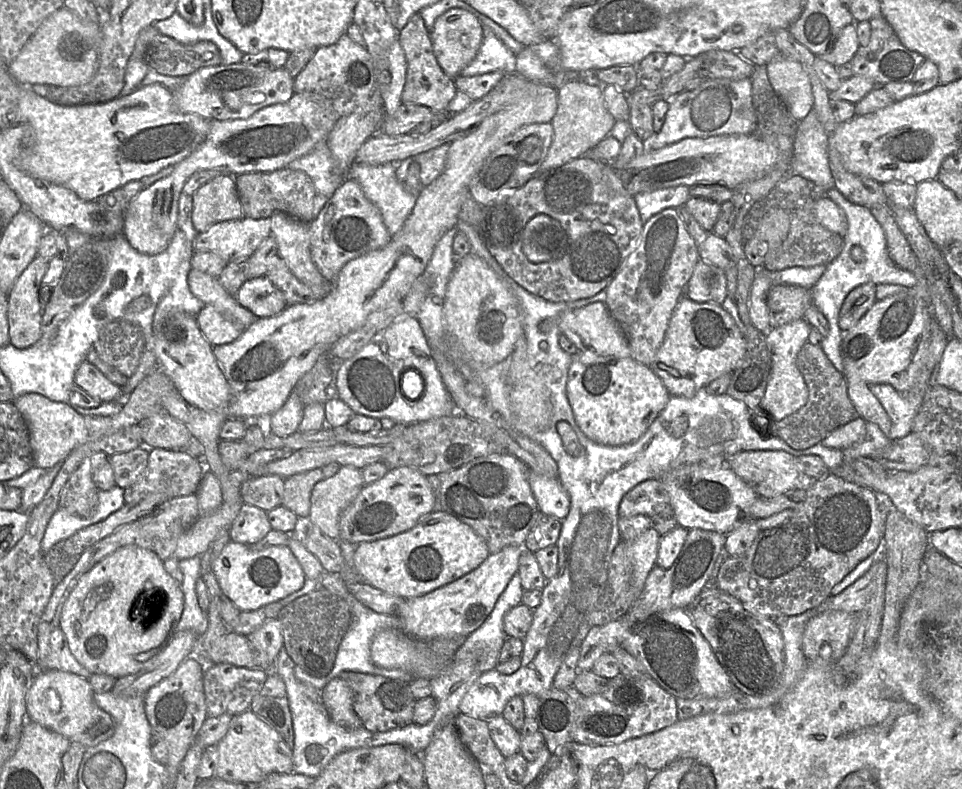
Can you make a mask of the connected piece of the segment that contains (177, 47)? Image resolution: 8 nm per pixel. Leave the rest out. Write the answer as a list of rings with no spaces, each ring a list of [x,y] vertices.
[[[159,32],[147,46],[145,61],[149,68],[161,74],[179,77],[187,77],[203,67],[222,64],[215,43],[199,41],[186,45]]]

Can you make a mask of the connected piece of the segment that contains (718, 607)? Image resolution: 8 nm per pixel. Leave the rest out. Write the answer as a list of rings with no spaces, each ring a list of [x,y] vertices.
[[[717,585],[704,588],[685,610],[710,644],[719,664],[735,688],[752,696],[771,694],[775,690],[784,668],[784,640],[773,618],[760,617],[746,610],[738,599],[719,589]]]

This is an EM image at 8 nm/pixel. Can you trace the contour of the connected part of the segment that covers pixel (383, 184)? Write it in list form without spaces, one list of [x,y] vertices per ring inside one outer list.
[[[353,163],[348,171],[348,178],[356,181],[365,196],[380,210],[391,236],[401,230],[419,195],[408,192],[403,182],[397,179],[396,164]]]

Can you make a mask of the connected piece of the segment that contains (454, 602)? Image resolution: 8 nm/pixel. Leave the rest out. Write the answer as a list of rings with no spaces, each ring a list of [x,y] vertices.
[[[505,546],[464,576],[421,596],[405,599],[399,608],[401,631],[422,641],[453,636],[467,637],[478,629],[492,612],[497,599],[518,571],[519,557],[525,549]]]

